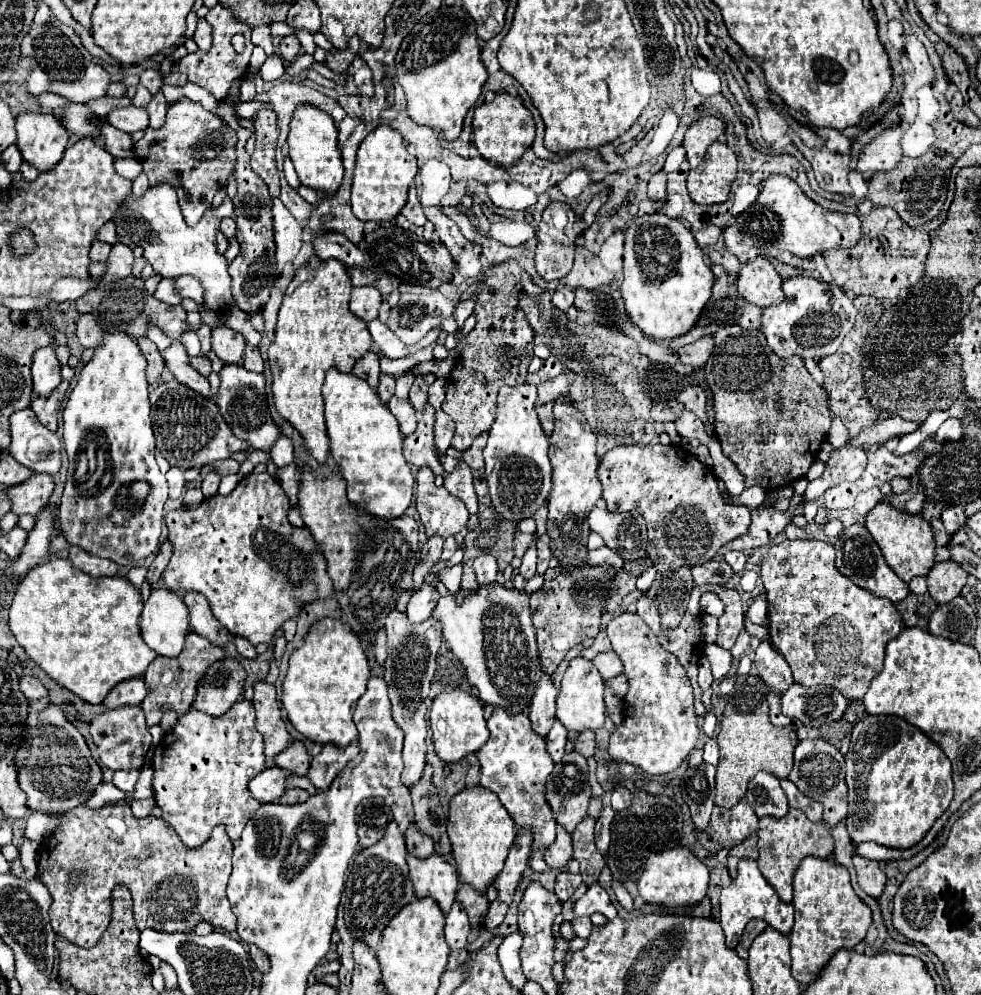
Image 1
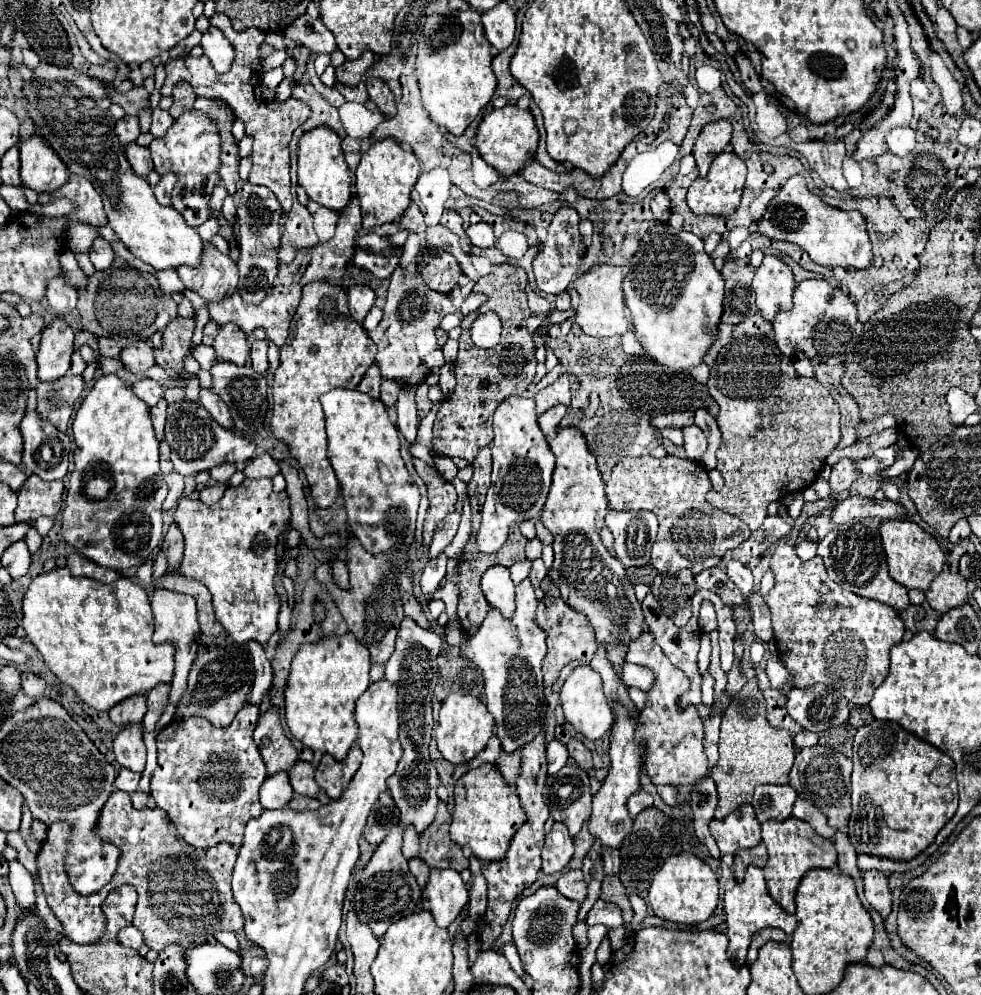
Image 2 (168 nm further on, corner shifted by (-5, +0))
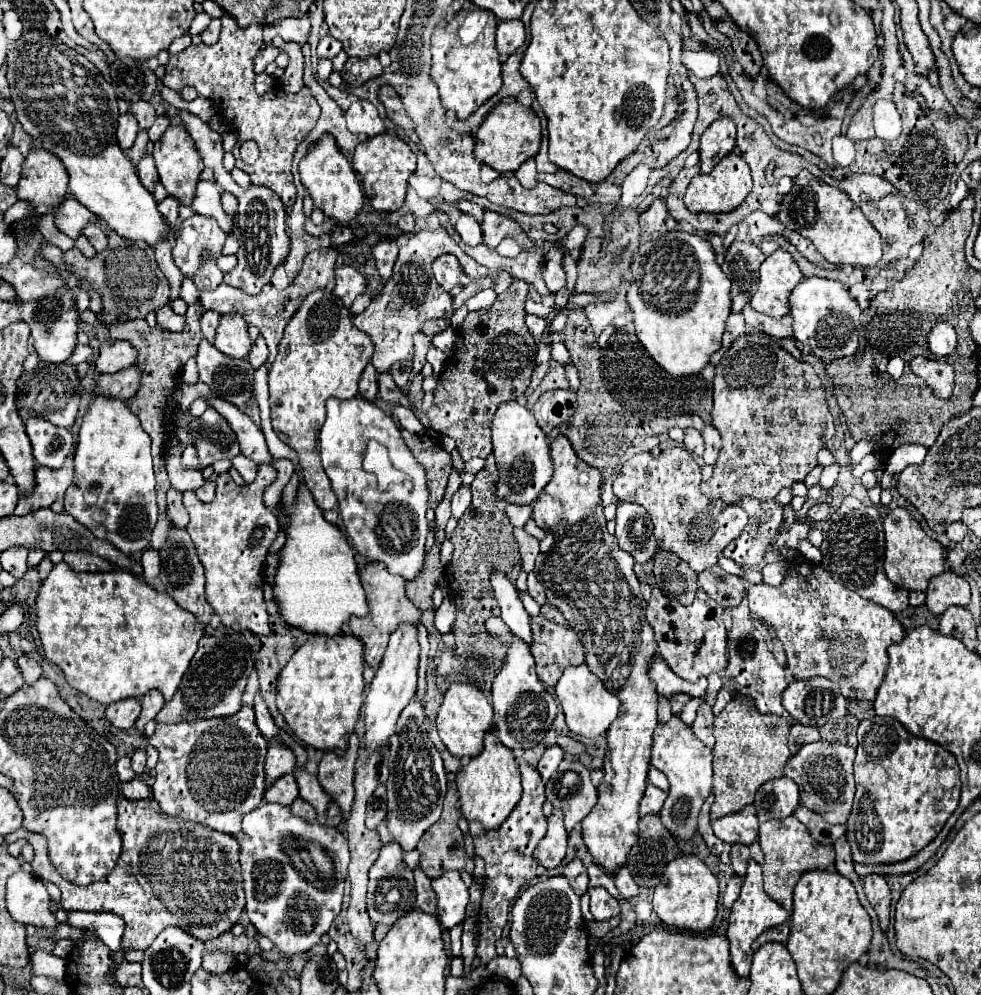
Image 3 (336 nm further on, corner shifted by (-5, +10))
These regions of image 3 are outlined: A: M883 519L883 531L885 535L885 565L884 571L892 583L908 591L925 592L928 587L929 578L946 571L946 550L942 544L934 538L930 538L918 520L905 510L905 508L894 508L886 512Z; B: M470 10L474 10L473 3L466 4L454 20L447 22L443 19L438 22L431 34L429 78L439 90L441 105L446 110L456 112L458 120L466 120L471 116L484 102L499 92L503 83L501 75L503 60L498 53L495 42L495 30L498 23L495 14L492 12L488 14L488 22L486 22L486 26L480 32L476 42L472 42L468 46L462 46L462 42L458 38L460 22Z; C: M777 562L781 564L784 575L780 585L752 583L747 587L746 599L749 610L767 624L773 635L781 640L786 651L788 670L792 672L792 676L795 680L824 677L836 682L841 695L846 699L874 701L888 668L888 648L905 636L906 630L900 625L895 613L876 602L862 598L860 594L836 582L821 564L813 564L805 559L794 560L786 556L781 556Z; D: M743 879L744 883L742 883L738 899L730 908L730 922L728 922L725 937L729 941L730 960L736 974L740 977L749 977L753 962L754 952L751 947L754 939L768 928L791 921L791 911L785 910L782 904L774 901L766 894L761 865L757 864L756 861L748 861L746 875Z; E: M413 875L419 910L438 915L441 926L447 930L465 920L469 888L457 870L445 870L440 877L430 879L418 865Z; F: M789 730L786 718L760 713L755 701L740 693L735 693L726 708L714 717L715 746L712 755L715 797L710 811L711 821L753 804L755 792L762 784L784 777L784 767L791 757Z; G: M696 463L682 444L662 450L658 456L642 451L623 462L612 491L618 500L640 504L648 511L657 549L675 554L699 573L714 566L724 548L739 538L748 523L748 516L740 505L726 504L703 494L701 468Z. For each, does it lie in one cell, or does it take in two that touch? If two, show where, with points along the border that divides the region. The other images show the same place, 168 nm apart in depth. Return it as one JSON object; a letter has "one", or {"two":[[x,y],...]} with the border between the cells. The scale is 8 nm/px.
{"A":"one","B":"one","C":"one","D":"one","E":{"two":[[431,879],[430,884],[435,895],[437,914]]},"F":"one","G":"one"}

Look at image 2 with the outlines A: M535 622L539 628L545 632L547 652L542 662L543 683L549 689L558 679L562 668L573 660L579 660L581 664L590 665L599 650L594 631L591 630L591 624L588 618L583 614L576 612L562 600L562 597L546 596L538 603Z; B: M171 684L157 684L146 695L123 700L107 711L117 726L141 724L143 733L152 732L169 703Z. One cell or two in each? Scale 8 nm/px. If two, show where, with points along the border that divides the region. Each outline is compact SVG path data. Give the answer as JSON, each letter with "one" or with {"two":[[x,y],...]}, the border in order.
{"A":"one","B":{"two":[[145,695],[146,710],[141,723]]}}

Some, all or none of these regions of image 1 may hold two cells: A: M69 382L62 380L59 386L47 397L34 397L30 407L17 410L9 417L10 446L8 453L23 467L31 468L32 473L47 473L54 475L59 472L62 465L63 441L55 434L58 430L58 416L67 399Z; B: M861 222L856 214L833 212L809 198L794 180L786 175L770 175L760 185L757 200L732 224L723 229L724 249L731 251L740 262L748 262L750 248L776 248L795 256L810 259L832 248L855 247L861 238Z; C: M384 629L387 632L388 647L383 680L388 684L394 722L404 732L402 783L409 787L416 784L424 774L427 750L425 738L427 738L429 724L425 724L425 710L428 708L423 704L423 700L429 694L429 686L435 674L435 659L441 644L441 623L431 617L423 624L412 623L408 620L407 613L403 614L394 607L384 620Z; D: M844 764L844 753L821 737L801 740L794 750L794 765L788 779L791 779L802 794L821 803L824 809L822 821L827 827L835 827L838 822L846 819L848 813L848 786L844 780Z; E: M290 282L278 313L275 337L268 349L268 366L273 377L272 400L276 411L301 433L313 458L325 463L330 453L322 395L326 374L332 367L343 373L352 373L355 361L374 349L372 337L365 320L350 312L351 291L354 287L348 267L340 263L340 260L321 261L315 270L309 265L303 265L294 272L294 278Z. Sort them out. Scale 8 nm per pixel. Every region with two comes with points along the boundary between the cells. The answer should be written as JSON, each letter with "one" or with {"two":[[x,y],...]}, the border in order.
{"A":{"two":[[30,406],[36,418],[54,433]]},"B":"one","C":"one","D":"one","E":"one"}

